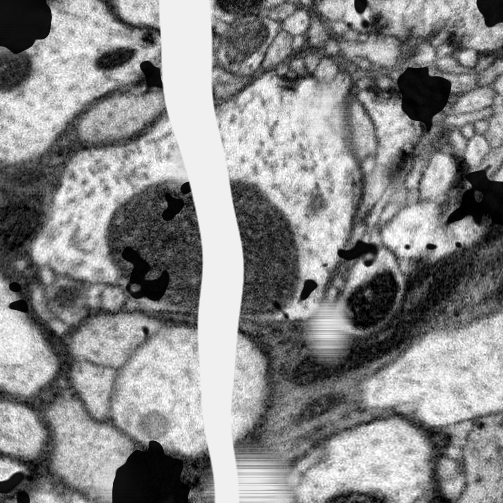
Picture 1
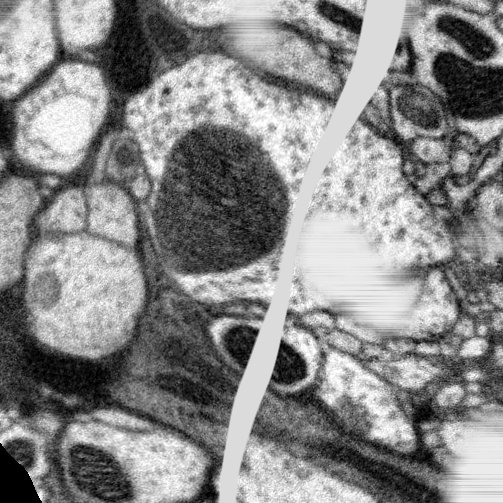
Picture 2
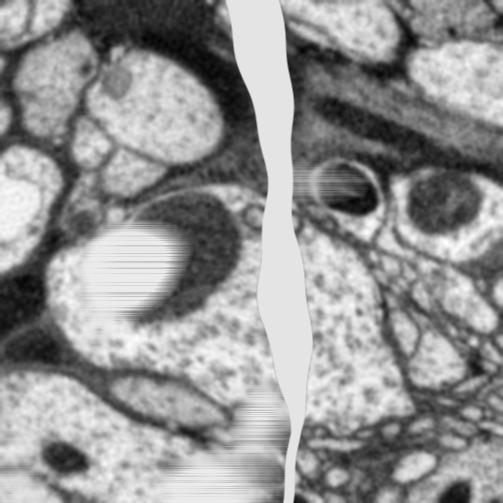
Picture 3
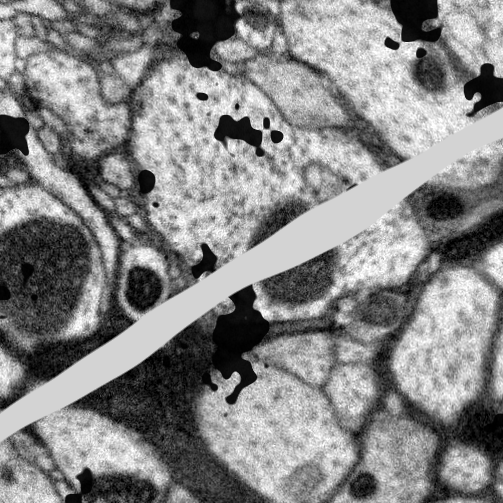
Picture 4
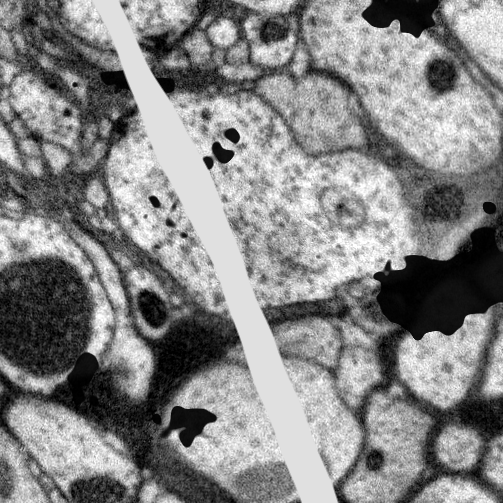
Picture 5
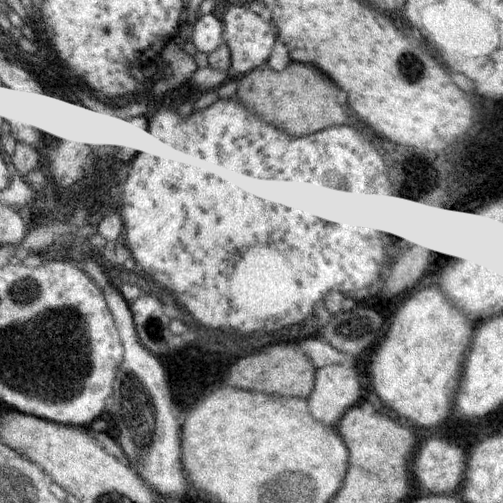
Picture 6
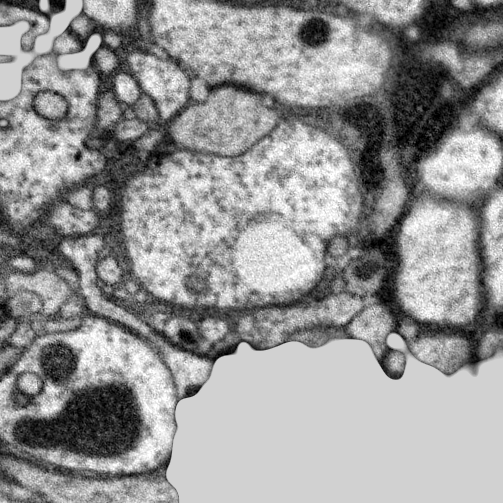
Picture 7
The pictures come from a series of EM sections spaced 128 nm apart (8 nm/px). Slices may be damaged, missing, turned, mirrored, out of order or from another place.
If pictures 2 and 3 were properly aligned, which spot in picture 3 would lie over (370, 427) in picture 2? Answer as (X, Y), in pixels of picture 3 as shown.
(468, 202)

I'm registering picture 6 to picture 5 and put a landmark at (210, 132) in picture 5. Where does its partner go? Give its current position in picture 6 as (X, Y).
(198, 138)

